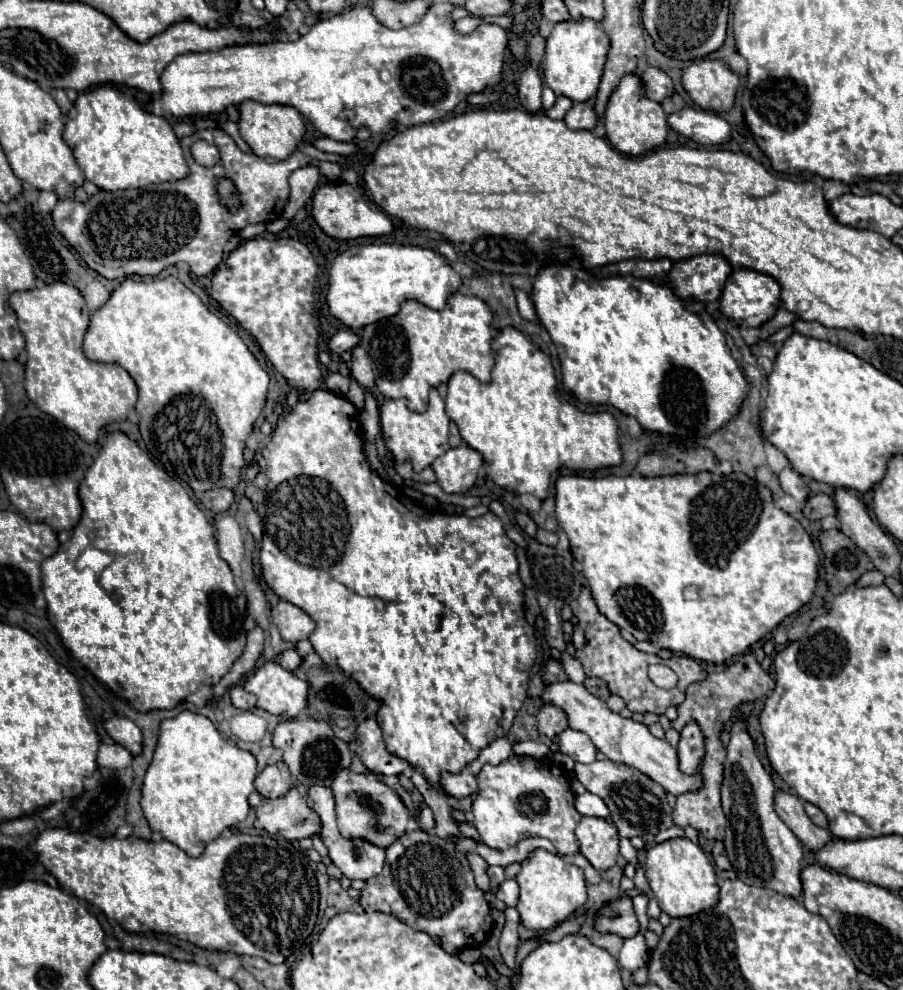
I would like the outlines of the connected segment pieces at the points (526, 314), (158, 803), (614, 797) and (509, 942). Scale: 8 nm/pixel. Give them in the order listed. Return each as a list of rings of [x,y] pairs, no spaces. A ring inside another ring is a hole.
[[[515,290],[515,294],[517,294],[517,308],[519,308],[519,314],[521,314],[525,320],[537,324],[539,318],[537,318],[537,314],[535,314],[535,306],[533,306],[531,298],[527,298],[527,294],[521,292],[521,290]]]
[[[185,710],[179,716],[161,722],[159,742],[143,780],[141,810],[151,830],[157,830],[165,840],[177,844],[183,852],[197,858],[203,854],[209,842],[219,838],[219,834],[225,828],[231,828],[247,818],[249,814],[247,796],[255,790],[253,788],[255,776],[257,762],[251,752],[237,748],[231,740],[223,740],[209,718]]]
[[[595,760],[593,764],[575,764],[575,778],[585,786],[585,790],[597,794],[603,798],[603,802],[609,806],[613,822],[617,826],[617,832],[621,836],[633,838],[653,838],[657,832],[667,830],[673,826],[671,808],[667,804],[663,788],[649,780],[649,776],[641,774],[639,770],[627,766],[627,764],[613,764],[611,760]]]
[[[507,908],[505,910],[507,922],[505,928],[501,932],[501,940],[499,940],[499,952],[505,960],[505,964],[509,968],[515,968],[515,954],[519,948],[519,934],[517,934],[517,926],[519,926],[519,912],[515,908]]]

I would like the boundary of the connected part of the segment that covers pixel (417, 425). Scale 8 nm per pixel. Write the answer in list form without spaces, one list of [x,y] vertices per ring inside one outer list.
[[[433,388],[429,394],[429,406],[425,412],[411,412],[405,406],[405,400],[385,400],[379,408],[381,418],[381,432],[387,450],[391,452],[397,464],[411,462],[415,472],[421,472],[433,464],[433,460],[449,450],[447,434],[449,434],[449,416],[445,414],[445,402],[439,392]]]

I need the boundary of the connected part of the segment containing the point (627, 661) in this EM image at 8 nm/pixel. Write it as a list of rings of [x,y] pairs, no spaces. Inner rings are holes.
[[[589,588],[581,590],[579,598],[573,600],[571,610],[577,616],[579,626],[585,630],[585,646],[581,650],[577,650],[575,658],[581,660],[587,676],[599,676],[599,678],[603,678],[607,682],[611,694],[621,696],[631,712],[641,712],[641,714],[653,712],[653,714],[659,716],[659,714],[665,712],[667,706],[671,706],[671,704],[679,706],[685,700],[685,690],[687,690],[689,684],[705,680],[705,676],[707,676],[705,670],[693,658],[689,658],[689,656],[671,656],[669,660],[661,660],[659,656],[635,650],[625,638],[621,638],[619,628],[611,620],[607,620],[607,616],[603,616],[599,612],[599,608],[597,608],[597,604],[595,604]],[[651,664],[667,664],[679,676],[677,686],[671,688],[671,690],[657,688],[649,680],[649,676],[647,676],[647,668]]]

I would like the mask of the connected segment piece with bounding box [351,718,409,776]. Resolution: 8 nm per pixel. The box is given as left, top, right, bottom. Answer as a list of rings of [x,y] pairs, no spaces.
[[[367,718],[355,730],[355,740],[351,742],[353,752],[373,774],[401,774],[409,764],[385,750],[381,728],[375,718]]]

